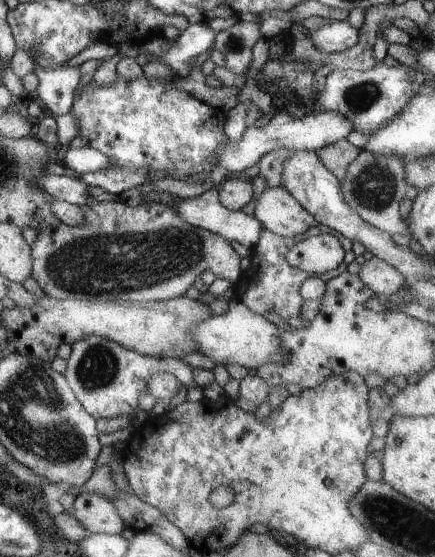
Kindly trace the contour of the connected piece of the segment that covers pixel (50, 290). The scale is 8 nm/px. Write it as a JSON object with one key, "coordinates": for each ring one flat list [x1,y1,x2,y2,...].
{"coordinates":[[90,201,82,207,84,225,70,227,63,222,56,227,36,229,37,238,30,245,31,277,47,296,58,300,92,303,102,301,158,302,184,296,194,287,196,277,210,271,216,278,230,281,232,286,242,274,239,255,230,242,220,235,186,223,176,211,159,203,142,203,130,207,126,203]]}

